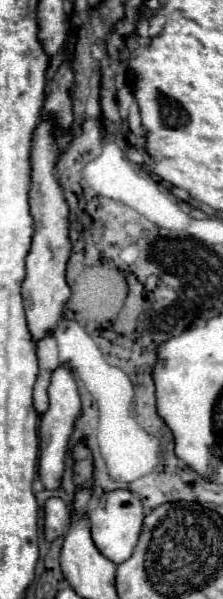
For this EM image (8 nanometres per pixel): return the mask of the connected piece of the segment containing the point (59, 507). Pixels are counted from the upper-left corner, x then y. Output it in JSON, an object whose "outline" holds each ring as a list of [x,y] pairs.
{"outline":[[[48,498],[44,506],[44,534],[46,540],[52,542],[66,534],[70,524],[70,510],[62,498]]]}

